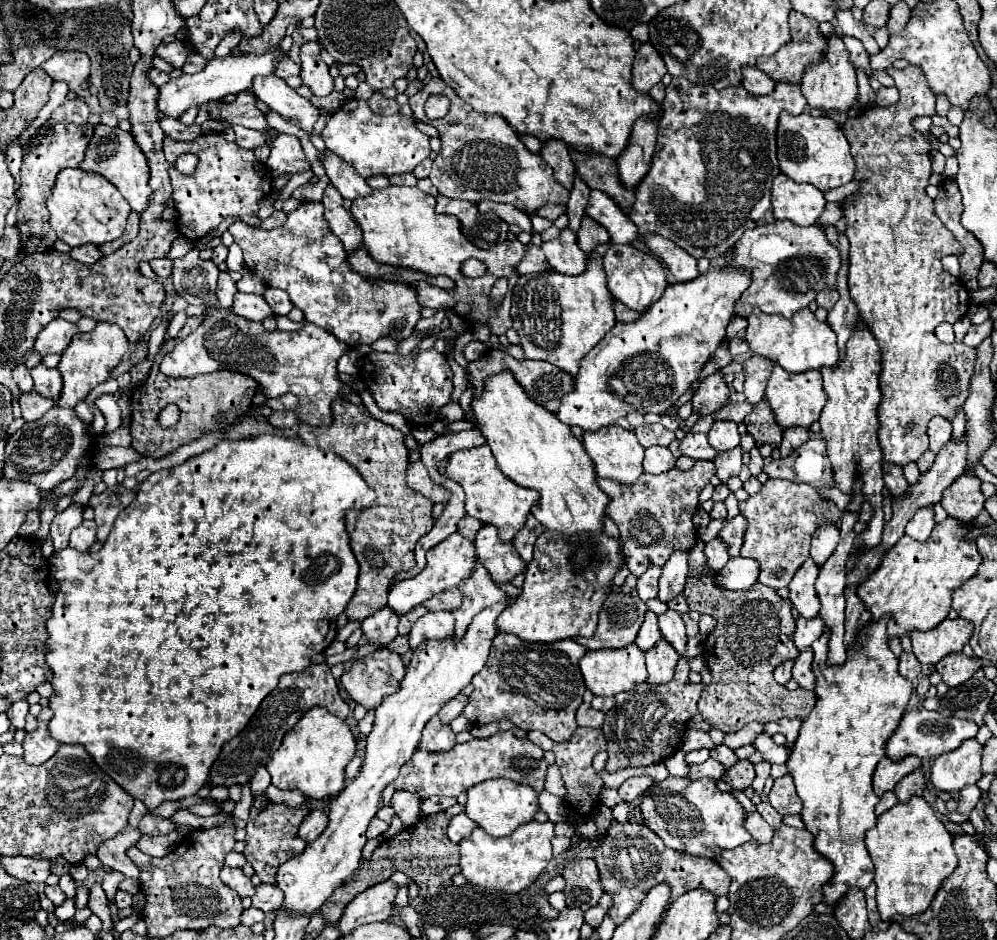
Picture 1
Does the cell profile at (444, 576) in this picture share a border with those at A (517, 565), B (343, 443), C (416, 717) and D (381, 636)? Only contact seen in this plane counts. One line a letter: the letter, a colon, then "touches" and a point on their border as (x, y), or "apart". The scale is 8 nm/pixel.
A: touches (474, 550)
B: touches (387, 594)
C: apart
D: touches (393, 611)

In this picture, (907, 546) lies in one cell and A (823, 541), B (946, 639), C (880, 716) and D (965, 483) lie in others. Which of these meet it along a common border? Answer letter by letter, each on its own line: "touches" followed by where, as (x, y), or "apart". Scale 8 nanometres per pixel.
A: apart
B: touches (929, 629)
C: touches (886, 624)
D: touches (957, 520)

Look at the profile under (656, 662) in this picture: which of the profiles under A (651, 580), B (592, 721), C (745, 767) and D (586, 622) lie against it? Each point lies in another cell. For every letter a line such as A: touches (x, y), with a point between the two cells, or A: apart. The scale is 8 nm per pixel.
A: apart
B: apart
C: apart
D: apart

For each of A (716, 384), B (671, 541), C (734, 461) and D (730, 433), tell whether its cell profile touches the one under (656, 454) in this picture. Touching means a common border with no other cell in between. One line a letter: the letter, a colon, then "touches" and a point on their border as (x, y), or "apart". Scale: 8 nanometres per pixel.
A: apart
B: touches (659, 473)
C: apart
D: apart

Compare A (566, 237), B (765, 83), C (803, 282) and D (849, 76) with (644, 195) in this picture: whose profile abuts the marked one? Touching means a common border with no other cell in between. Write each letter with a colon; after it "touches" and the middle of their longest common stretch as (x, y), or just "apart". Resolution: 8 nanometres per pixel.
A: apart
B: touches (758, 95)
C: touches (749, 229)
D: touches (803, 96)

